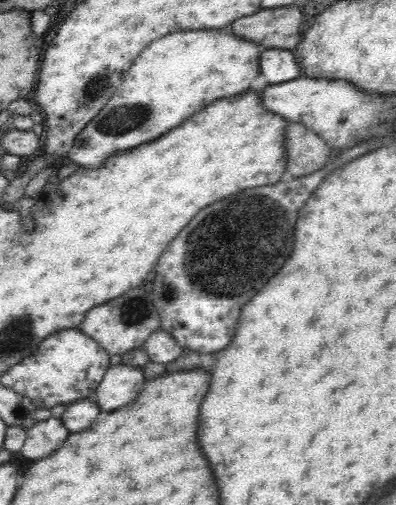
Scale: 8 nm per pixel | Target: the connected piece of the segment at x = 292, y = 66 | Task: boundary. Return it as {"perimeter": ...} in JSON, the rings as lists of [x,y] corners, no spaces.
{"perimeter":[[[263,50],[259,63],[260,72],[270,85],[302,76],[292,50]]]}

